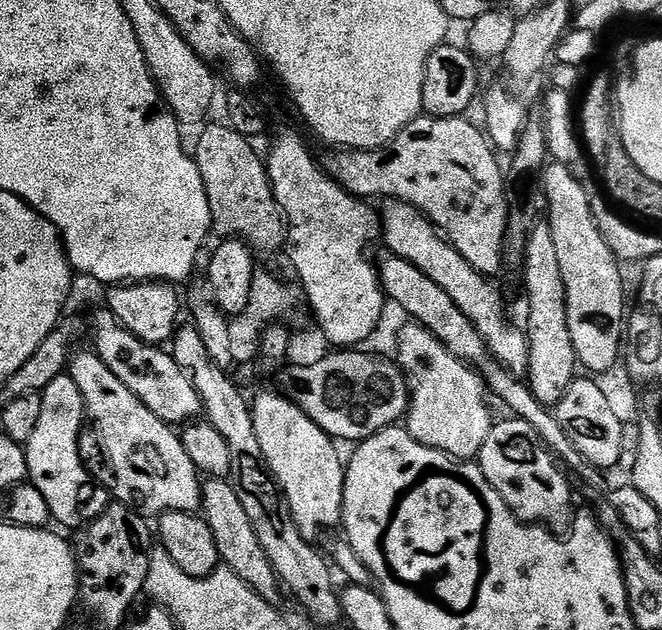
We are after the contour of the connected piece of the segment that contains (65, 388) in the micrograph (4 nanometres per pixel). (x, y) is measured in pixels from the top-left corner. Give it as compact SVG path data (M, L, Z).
M70 374L54 378L42 393L42 418L26 445L28 480L46 498L53 521L61 529L79 530L108 509L110 492L92 481L84 460L80 457L80 427L86 424L86 409L82 390Z

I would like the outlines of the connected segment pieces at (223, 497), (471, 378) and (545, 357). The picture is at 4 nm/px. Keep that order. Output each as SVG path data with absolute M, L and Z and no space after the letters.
M208 478L203 481L202 491L202 515L214 534L221 565L238 574L238 578L242 578L242 582L246 582L246 586L250 586L250 590L258 594L258 598L262 598L268 604L279 605L281 582L276 576L270 558L266 558L266 550L262 550L262 542L258 542L258 534L254 534L254 526L250 523L250 517L246 515L246 509L243 508L232 483L228 480Z
M408 322L400 332L398 363L408 380L410 403L406 427L410 435L422 442L422 446L445 452L455 460L475 461L494 423L484 401L486 389L479 372L450 354L434 334L415 322Z
M546 222L537 223L528 234L528 245L524 248L524 288L528 291L528 374L526 383L534 398L546 406L555 406L562 402L568 387L578 376L578 361L574 354L574 342L570 342L570 322L566 310L566 286L562 282L562 266L558 266L558 250L554 247L554 234Z

